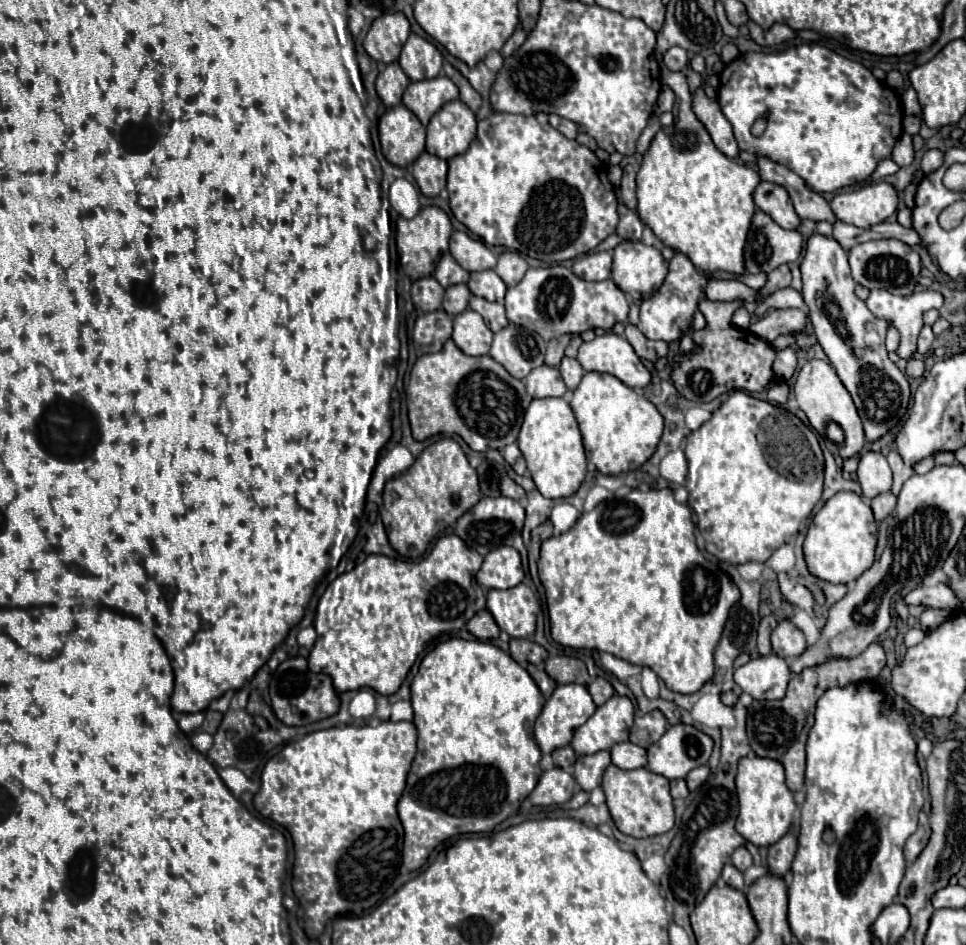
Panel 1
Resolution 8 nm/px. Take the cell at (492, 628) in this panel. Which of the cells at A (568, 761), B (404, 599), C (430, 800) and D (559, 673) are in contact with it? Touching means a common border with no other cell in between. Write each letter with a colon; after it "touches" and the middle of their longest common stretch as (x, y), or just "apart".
A: apart
B: touches (473, 616)
C: touches (483, 640)
D: apart

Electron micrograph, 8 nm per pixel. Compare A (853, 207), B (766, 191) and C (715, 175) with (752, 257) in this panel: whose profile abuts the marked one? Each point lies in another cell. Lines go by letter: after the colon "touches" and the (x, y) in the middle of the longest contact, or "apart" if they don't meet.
A: apart
B: touches (775, 221)
C: touches (745, 241)

